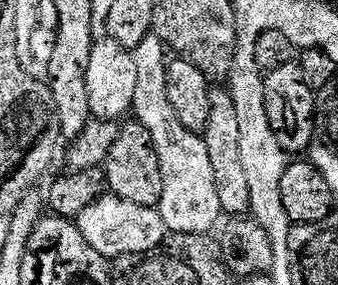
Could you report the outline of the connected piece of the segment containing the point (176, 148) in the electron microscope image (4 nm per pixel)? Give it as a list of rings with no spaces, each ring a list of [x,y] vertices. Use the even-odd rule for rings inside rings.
[[[152,32],[132,52],[135,72],[135,96],[131,114],[134,121],[148,132],[160,174],[160,198],[157,216],[166,231],[174,235],[204,235],[216,222],[221,204],[215,186],[211,156],[198,133],[187,131],[178,124],[166,100],[166,58],[164,44]]]

